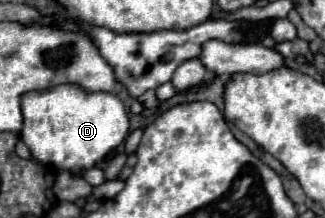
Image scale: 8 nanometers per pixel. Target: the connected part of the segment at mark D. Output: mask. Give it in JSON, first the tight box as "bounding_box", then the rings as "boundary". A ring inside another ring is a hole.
{"bounding_box":[20,84,130,174],"boundary":[[[58,84],[46,90],[22,94],[22,118],[24,126],[20,136],[30,148],[32,158],[74,174],[104,160],[126,140],[130,130],[126,108],[116,94],[88,92],[78,84]]]}

